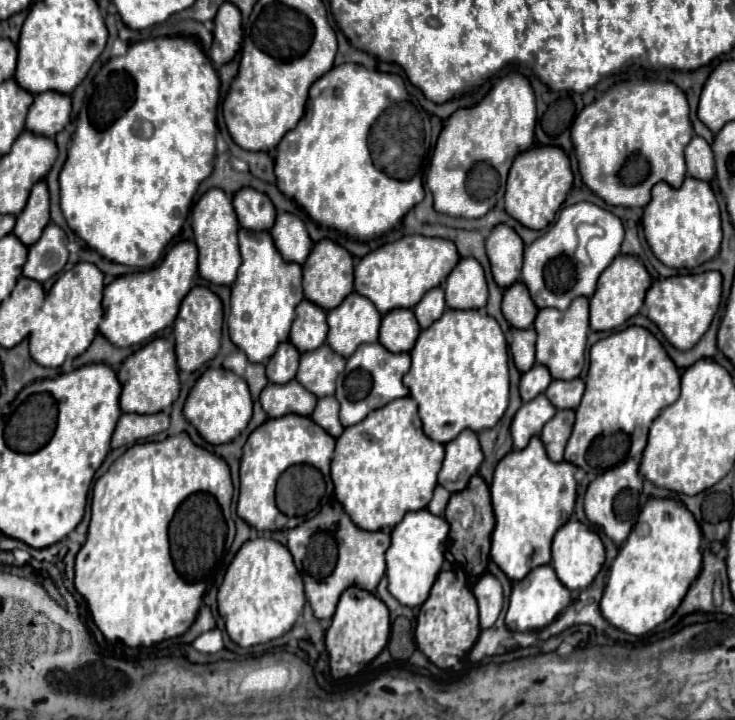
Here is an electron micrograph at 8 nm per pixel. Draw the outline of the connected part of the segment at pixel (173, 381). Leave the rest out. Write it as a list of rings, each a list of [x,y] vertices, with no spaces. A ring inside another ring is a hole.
[[[155,338],[149,344],[145,344],[141,350],[131,354],[117,372],[119,382],[123,386],[121,390],[121,410],[131,414],[157,414],[167,408],[179,398],[179,372],[175,362],[175,348],[165,338]]]

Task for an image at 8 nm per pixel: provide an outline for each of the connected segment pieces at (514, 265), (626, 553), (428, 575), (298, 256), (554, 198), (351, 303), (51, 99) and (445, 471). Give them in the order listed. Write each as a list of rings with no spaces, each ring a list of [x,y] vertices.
[[[505,224],[493,228],[487,238],[487,256],[497,286],[509,288],[519,280],[523,266],[523,240],[513,228]]]
[[[651,498],[613,560],[599,604],[601,616],[633,636],[641,636],[671,618],[701,570],[702,539],[699,523],[681,502]]]
[[[429,510],[407,512],[405,518],[391,530],[391,546],[387,550],[387,580],[389,592],[409,608],[417,608],[427,600],[427,594],[443,566],[449,526],[445,518],[433,516]]]
[[[279,214],[275,226],[271,228],[271,238],[285,262],[303,264],[311,252],[311,238],[305,230],[305,224],[293,214]]]
[[[537,146],[519,154],[509,172],[507,190],[505,190],[505,212],[531,230],[543,230],[555,220],[557,210],[571,190],[573,174],[569,158],[561,148],[555,146]]]
[[[351,292],[335,310],[327,312],[327,344],[343,358],[349,358],[357,346],[377,342],[381,314],[369,298]]]
[[[43,92],[35,96],[35,102],[27,114],[27,130],[45,136],[55,138],[57,132],[65,128],[71,116],[71,98],[59,92]]]
[[[463,430],[455,442],[447,442],[443,468],[438,474],[438,484],[449,492],[461,492],[469,478],[477,474],[483,462],[483,452],[477,440],[477,434],[471,430]]]

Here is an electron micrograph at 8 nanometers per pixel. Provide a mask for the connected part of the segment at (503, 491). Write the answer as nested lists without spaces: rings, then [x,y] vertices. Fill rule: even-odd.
[[[537,436],[531,438],[527,448],[509,452],[497,464],[491,484],[497,518],[491,534],[491,558],[509,580],[523,580],[533,568],[551,562],[551,540],[573,514],[575,470],[569,462],[551,462]]]

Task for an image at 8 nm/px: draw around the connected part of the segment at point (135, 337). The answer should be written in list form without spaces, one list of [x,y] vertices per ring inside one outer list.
[[[193,242],[175,244],[163,258],[163,262],[151,270],[135,272],[131,276],[115,278],[103,296],[105,318],[99,324],[99,332],[117,348],[127,348],[151,340],[153,334],[173,324],[181,300],[193,286],[197,274],[197,246]]]

